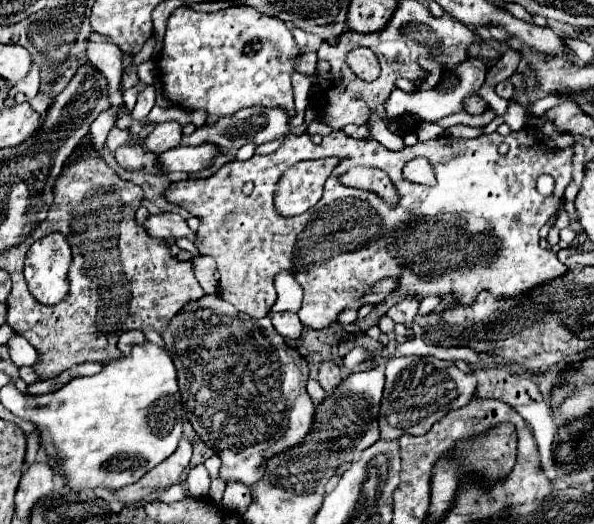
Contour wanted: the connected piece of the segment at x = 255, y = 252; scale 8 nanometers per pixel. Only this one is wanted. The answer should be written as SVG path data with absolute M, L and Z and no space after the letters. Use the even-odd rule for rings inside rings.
M530 127L530 131L528 129L512 131L508 137L502 137L498 133L490 133L490 135L482 135L478 139L454 139L452 141L452 137L442 135L438 139L426 141L426 143L418 141L416 145L404 147L402 151L388 151L378 141L354 139L354 137L348 137L344 131L330 133L328 137L322 139L320 145L314 145L308 135L300 135L300 137L286 135L282 145L274 153L254 155L248 161L226 163L218 173L214 173L208 179L184 179L184 181L170 183L170 187L164 191L164 197L168 203L180 205L182 209L190 211L196 219L200 219L196 249L200 251L200 255L210 255L216 259L218 271L220 271L218 295L224 301L232 303L238 311L248 313L254 319L262 319L268 315L270 307L276 301L274 275L282 269L290 269L304 289L304 303L298 311L300 321L310 329L324 329L338 319L338 313L344 307L348 307L356 299L362 299L362 295L368 293L372 289L372 285L384 277L398 277L400 279L400 287L396 289L396 293L410 293L414 297L442 295L444 301L440 307L450 307L452 303L472 303L472 299L476 299L476 295L484 289L492 291L492 295L522 295L524 291L530 291L538 283L544 283L548 279L564 275L566 265L562 265L558 261L556 253L540 247L540 229L548 223L550 217L558 215L558 207L562 205L560 197L562 197L564 189L568 187L568 183L572 181L574 151L572 151L572 147L560 149L556 153L546 151L544 147L540 147L536 143L534 137L536 137L536 131L532 127ZM500 143L508 143L510 151L506 155L498 153ZM328 147L342 147L342 163L338 163L334 173L328 177L328 181L324 185L322 199L300 217L288 217L288 219L280 217L274 209L274 189L276 189L278 177L290 165L294 165L294 161L326 157L322 153L328 153ZM414 157L426 157L430 161L437 181L434 187L428 187L422 191L422 185L410 183L402 177L402 167ZM356 165L370 165L370 167L386 171L390 175L394 187L400 191L400 203L392 209L386 203L380 203L380 197L376 197L376 195L370 195L366 191L358 191L352 187L344 187L338 181L338 177L348 167L356 167ZM542 173L552 175L556 181L552 195L540 195L536 189L536 179ZM246 183L254 183L254 191L248 197L242 193L242 187ZM454 183L464 183L464 185L470 183L468 185L470 191L456 193L458 187ZM480 195L502 197L502 205L498 203L496 207L490 207L490 203L488 203L488 213L478 217L484 221L464 221L464 219L468 219L470 213L464 211L466 205L462 205L460 199L478 199ZM482 225L486 227L484 239L492 237L494 243L484 241L484 247L490 251L470 251L470 247L474 249L474 245L478 249L478 243L470 243L470 241L474 237L478 237L478 233L484 233ZM454 231L456 231L456 235L462 235L462 237L454 237L454 239L468 243L468 245L458 245L454 241L450 245L448 245L448 241L444 243L444 239L452 239Z

